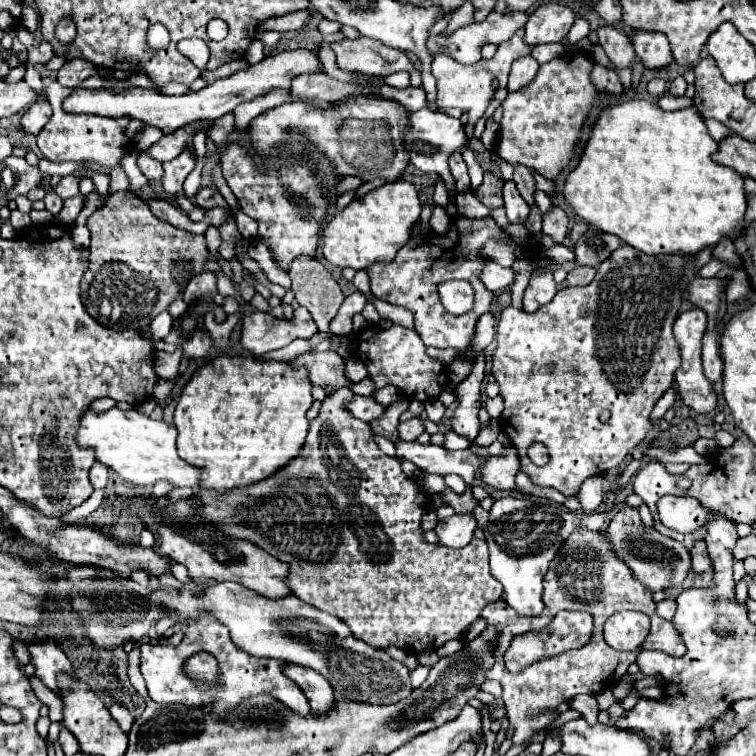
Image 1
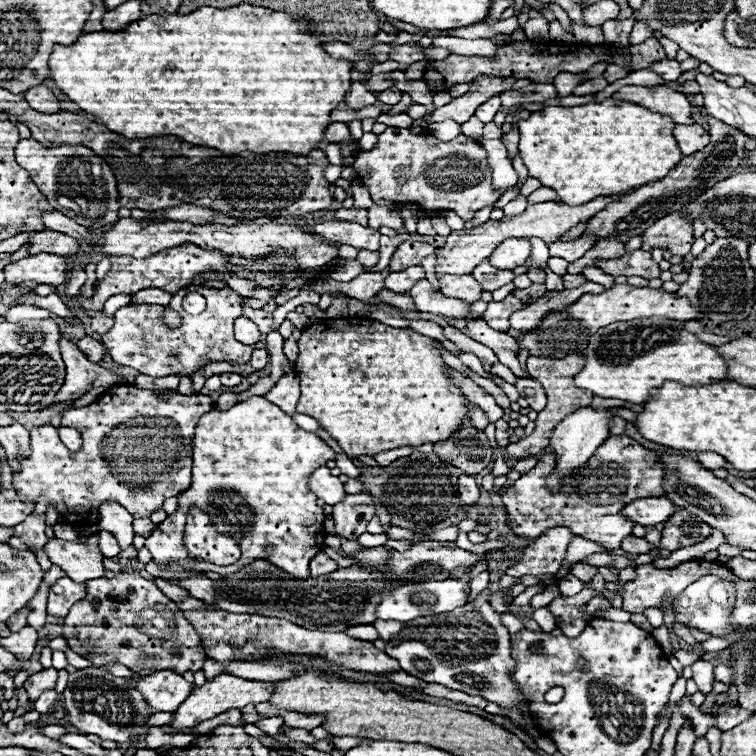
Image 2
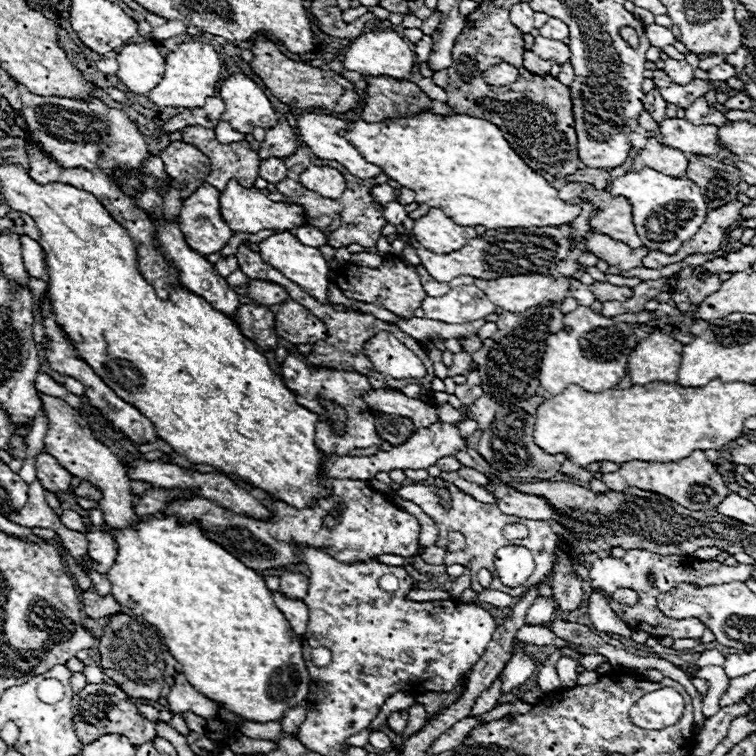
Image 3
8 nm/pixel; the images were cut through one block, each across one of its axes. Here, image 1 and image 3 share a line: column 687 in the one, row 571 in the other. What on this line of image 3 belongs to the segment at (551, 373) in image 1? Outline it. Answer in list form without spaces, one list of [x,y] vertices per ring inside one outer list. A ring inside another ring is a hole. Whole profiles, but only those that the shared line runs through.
[[[322,480],[322,486],[332,490],[332,496],[322,498],[316,506],[310,508],[294,508],[282,500],[268,496],[263,501],[272,518],[256,520],[244,514],[236,514],[228,508],[216,506],[206,498],[190,498],[190,500],[176,500],[166,510],[168,514],[180,514],[184,520],[200,520],[202,530],[218,542],[224,550],[230,550],[240,562],[250,566],[252,570],[272,570],[272,568],[288,568],[300,564],[300,556],[296,548],[318,548],[328,552],[342,564],[356,564],[356,562],[370,562],[382,554],[400,554],[402,558],[416,556],[418,550],[418,536],[420,536],[420,522],[416,516],[400,510],[392,504],[384,494],[376,492],[368,486],[368,482],[358,480]],[[334,502],[344,504],[344,514],[340,518],[338,528],[328,530],[322,526],[322,516],[330,510]]]

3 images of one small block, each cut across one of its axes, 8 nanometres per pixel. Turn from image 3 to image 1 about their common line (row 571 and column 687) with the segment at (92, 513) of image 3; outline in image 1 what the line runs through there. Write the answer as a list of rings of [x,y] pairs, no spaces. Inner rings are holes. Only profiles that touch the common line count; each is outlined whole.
[[[630,100],[630,102],[622,102],[618,106],[606,108],[600,112],[598,120],[594,122],[592,130],[590,130],[590,138],[584,146],[584,152],[580,156],[578,166],[568,174],[566,182],[564,182],[564,200],[572,206],[572,210],[584,218],[588,224],[618,236],[620,240],[624,240],[626,244],[634,246],[636,250],[642,250],[644,254],[666,254],[666,252],[684,252],[684,254],[696,254],[700,252],[704,246],[716,246],[718,240],[722,236],[738,236],[744,228],[744,210],[746,210],[746,194],[744,194],[744,180],[740,174],[736,174],[732,168],[726,168],[722,164],[716,164],[710,154],[716,152],[716,140],[710,138],[702,116],[696,114],[696,108],[686,108],[680,112],[666,112],[662,110],[658,104],[648,102],[648,100]]]

